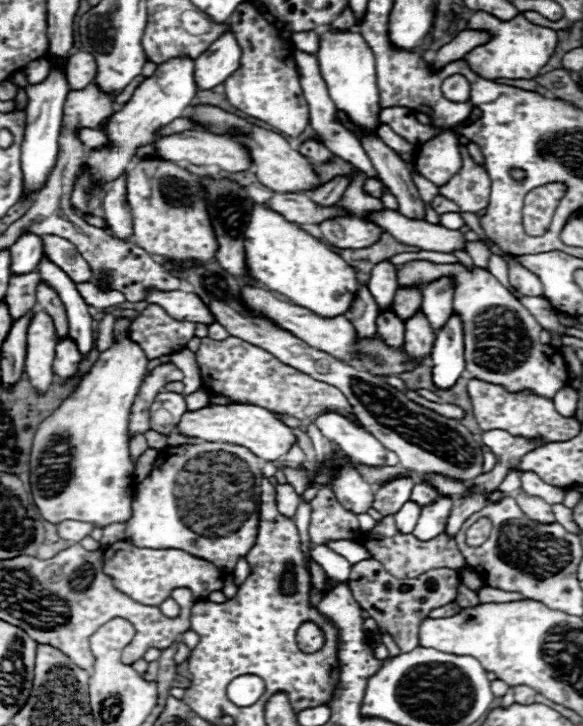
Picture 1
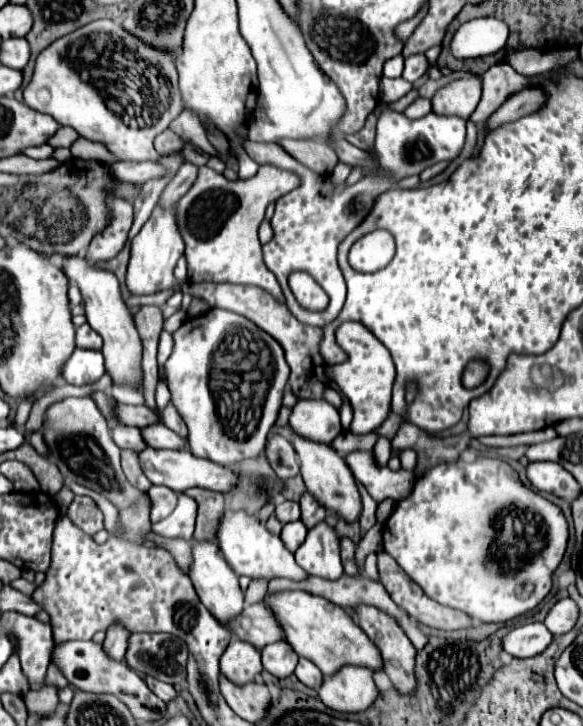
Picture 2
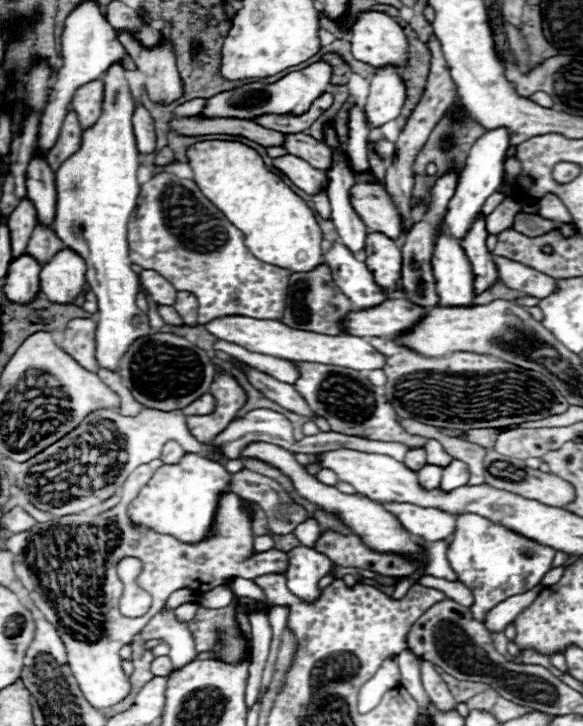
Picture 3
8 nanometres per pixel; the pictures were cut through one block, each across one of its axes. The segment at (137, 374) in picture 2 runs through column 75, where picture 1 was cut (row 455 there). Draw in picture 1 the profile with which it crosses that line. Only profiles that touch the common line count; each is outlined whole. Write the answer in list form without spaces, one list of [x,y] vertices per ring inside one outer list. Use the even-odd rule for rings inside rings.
[[[228,404],[228,406],[206,406],[200,410],[186,410],[178,424],[178,434],[200,438],[206,442],[228,442],[236,446],[248,448],[262,460],[278,460],[282,458],[290,444],[296,440],[292,430],[276,420],[266,408],[250,406],[250,404]]]

